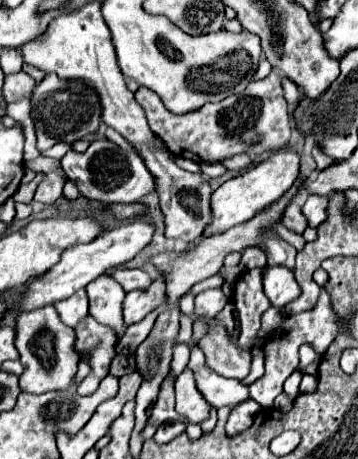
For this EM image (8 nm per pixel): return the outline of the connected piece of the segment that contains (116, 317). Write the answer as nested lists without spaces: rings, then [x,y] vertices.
[[[101,275],[93,283],[89,283],[85,289],[89,297],[91,317],[115,329],[121,339],[121,335],[125,335],[127,331],[127,325],[123,321],[123,299],[125,299],[123,287],[111,275]]]

